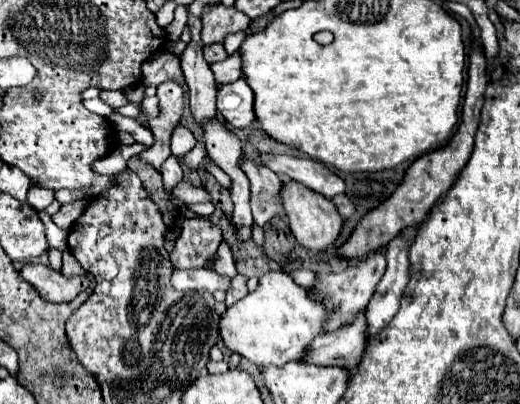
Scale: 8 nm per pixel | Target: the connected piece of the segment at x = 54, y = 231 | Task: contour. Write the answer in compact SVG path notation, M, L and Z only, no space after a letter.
M46 210L40 212L40 220L42 220L42 224L46 226L48 244L50 244L50 246L56 246L56 248L60 248L60 250L64 250L64 248L68 246L68 244L66 244L66 232L62 232L62 230L54 224L52 216L50 216Z

